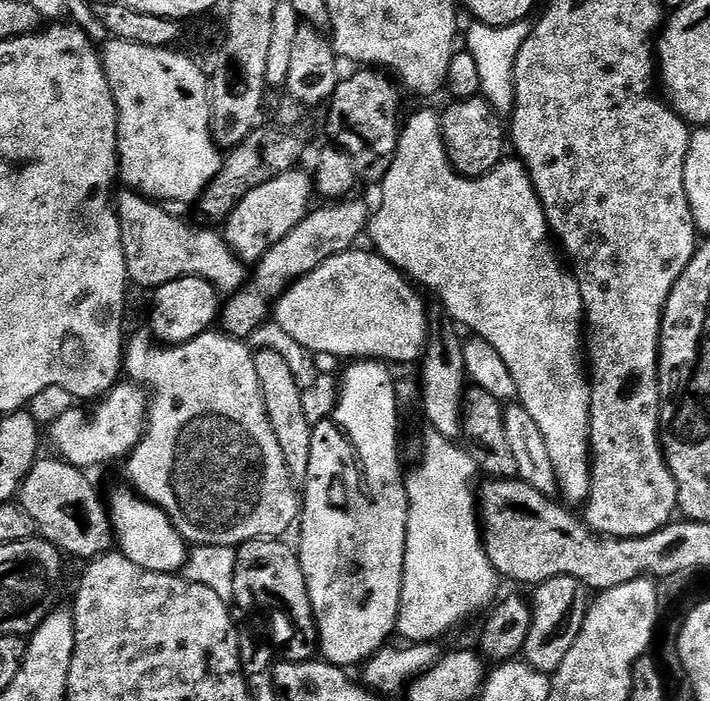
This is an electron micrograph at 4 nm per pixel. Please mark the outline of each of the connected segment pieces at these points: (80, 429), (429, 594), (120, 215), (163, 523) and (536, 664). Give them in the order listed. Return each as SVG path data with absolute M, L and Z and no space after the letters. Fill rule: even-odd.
M131 382L117 383L95 405L92 413L83 412L83 407L73 406L58 418L58 422L47 425L46 440L52 443L57 457L73 464L81 470L93 470L99 464L108 464L111 460L123 461L144 436L144 426L148 422L149 393L141 385Z
M431 430L425 431L424 453L420 456L420 465L406 476L408 486L408 529L406 530L406 558L404 559L404 577L402 578L402 594L400 595L400 613L396 619L396 632L401 636L401 641L411 642L412 644L426 644L439 641L439 636L444 636L459 620L464 620L467 616L472 616L475 612L483 613L497 599L496 583L498 577L490 558L486 554L482 543L482 528L478 523L478 496L474 491L474 485L477 483L478 469L471 451L464 450L461 456L456 456L460 452L460 444L455 440L442 438L442 434Z
M124 190L115 197L116 217L122 230L122 254L126 258L129 281L140 288L155 290L179 276L197 276L215 286L217 293L240 291L246 283L246 265L238 259L219 231L191 228L172 216L164 206L139 193Z
M133 491L116 493L109 499L109 520L117 549L142 569L154 573L179 573L186 564L188 544L159 507Z
M569 576L550 578L545 584L535 585L533 592L536 593L530 596L532 629L526 638L522 656L534 670L551 674L562 666L562 658L566 658L582 630L590 607L590 592L585 581Z

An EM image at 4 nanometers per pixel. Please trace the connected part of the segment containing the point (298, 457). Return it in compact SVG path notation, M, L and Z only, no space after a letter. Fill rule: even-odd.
M273 350L257 351L255 357L258 382L262 390L262 398L266 402L266 414L270 418L274 438L278 438L278 446L282 446L282 458L286 458L293 481L307 481L314 425L306 422L306 414L302 411L301 381L291 372L286 360Z

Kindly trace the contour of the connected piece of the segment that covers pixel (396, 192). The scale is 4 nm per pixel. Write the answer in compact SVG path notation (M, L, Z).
M416 112L408 121L403 121L394 162L378 191L380 209L377 212L375 209L366 229L367 239L372 239L371 247L409 281L440 296L449 312L445 313L457 325L465 324L469 333L490 342L490 346L502 354L502 362L506 362L510 374L514 374L519 404L530 410L530 418L538 422L538 430L542 430L542 438L546 438L559 495L564 495L569 505L583 505L592 489L592 385L586 375L586 356L582 351L584 303L576 277L552 249L548 219L530 174L519 159L508 158L485 176L461 176L453 170L444 149L440 116Z

